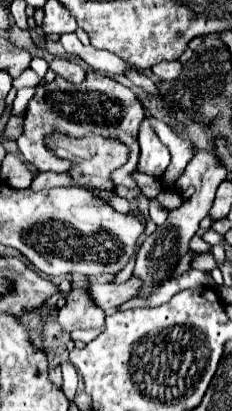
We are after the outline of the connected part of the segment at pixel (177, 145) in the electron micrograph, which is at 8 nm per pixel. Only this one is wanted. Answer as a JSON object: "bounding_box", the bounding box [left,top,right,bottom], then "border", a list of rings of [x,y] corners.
{"bounding_box":[152,120,196,184],"border":[[[152,120],[152,126],[156,130],[156,134],[160,136],[160,140],[170,148],[170,154],[172,154],[172,162],[168,166],[168,170],[164,172],[164,182],[166,184],[172,184],[176,180],[176,176],[180,176],[184,172],[184,166],[192,160],[196,148],[190,140],[178,136],[172,132],[170,126],[160,126],[158,120]]]}

